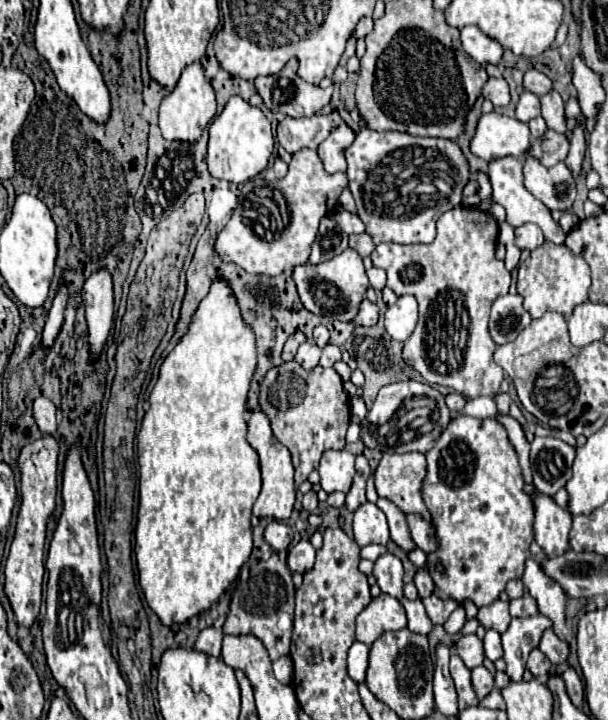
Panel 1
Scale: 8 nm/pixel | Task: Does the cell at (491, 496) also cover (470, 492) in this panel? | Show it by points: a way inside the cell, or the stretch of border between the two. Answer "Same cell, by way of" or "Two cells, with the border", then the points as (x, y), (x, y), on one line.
Same cell, by way of (481, 495)

